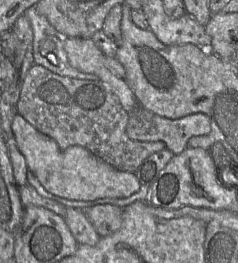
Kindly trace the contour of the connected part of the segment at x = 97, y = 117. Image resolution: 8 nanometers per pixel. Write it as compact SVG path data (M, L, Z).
M34 64L28 71L17 102L17 113L39 132L54 139L61 148L82 146L120 171L135 173L141 163L151 154L166 149L164 142L133 141L126 134L129 113L121 106L116 95L100 80L81 80L60 76Z

